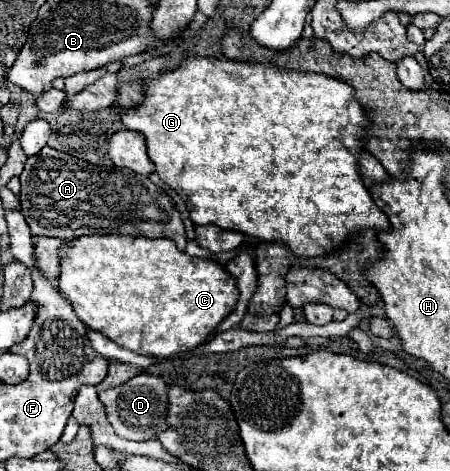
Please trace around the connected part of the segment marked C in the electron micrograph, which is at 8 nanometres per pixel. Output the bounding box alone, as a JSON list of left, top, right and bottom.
[58,234,236,356]

